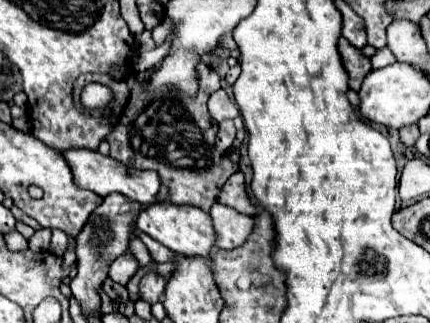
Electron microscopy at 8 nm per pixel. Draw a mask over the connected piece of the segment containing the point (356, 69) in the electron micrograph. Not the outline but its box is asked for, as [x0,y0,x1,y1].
[339,37,371,91]

